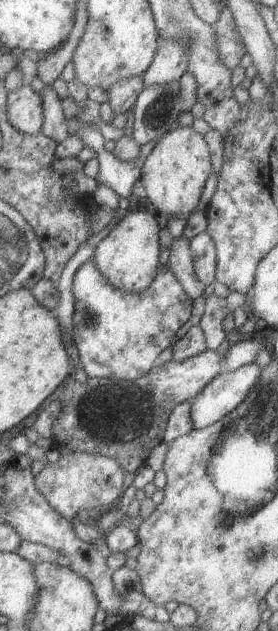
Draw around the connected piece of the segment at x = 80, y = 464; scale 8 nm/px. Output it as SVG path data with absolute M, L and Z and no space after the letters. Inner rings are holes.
M73 452L46 466L37 474L38 490L50 504L69 521L80 519L83 510L94 510L101 506L117 507L127 486L124 467L112 457L89 453Z

